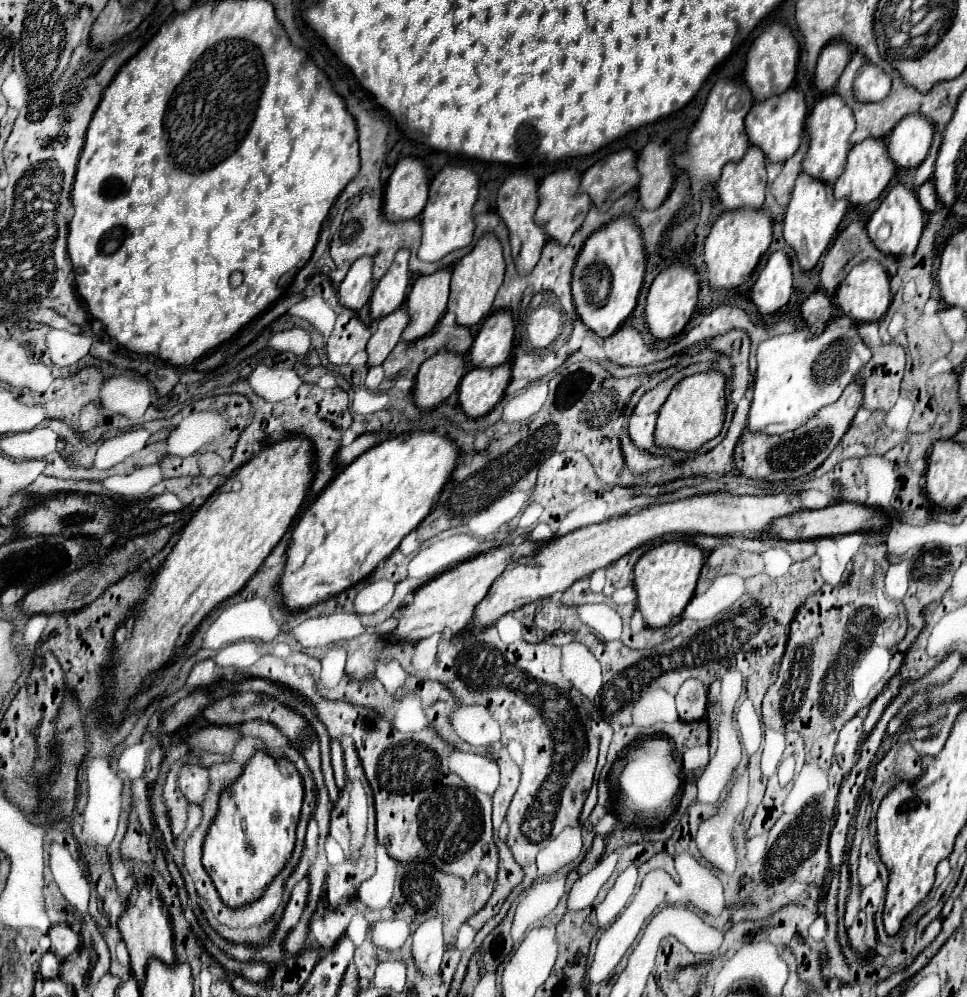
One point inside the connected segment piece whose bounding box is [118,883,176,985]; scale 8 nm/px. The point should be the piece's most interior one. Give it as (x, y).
(145, 928)

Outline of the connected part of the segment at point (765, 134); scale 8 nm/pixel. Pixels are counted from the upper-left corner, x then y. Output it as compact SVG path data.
M790 87L788 91L780 95L772 95L764 101L756 101L746 115L746 131L750 143L758 145L770 161L778 161L778 163L784 163L800 147L804 125L806 125L806 101L804 101L804 93L796 87Z

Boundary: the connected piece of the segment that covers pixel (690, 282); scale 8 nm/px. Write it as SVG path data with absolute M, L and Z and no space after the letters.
M672 263L670 267L662 269L656 279L652 281L652 287L648 291L648 303L646 303L646 323L650 333L656 339L668 339L674 337L684 329L684 325L690 321L692 311L698 303L698 273L694 267L688 267L684 263Z

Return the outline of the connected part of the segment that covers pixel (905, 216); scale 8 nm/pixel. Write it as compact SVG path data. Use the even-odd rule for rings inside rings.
M896 183L888 191L888 195L882 199L880 207L872 213L866 229L868 229L868 237L874 243L874 247L886 255L902 257L902 255L914 253L918 239L922 235L922 229L924 229L924 209L922 209L916 193L902 183Z

